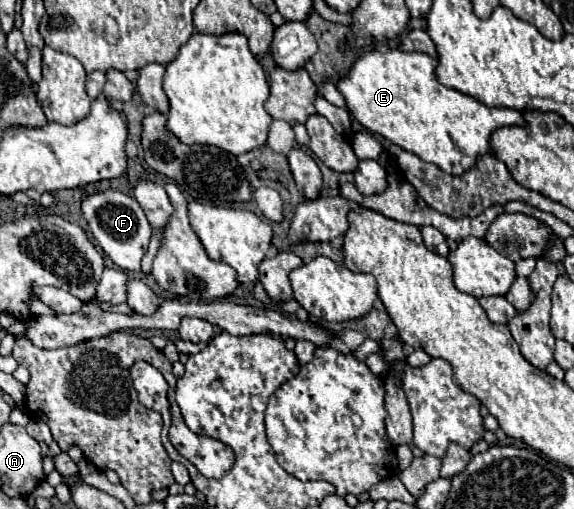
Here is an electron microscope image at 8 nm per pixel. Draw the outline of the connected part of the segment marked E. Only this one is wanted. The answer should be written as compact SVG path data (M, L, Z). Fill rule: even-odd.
M377 49L365 51L355 59L347 75L337 81L337 89L345 97L351 115L365 129L383 135L391 143L415 153L419 159L439 167L447 175L459 175L467 171L471 165L475 165L475 157L479 153L489 153L489 137L495 129L505 125L525 125L523 115L515 109L487 107L471 95L441 85L435 77L435 59L427 53L405 53L399 49L389 49L385 53Z

